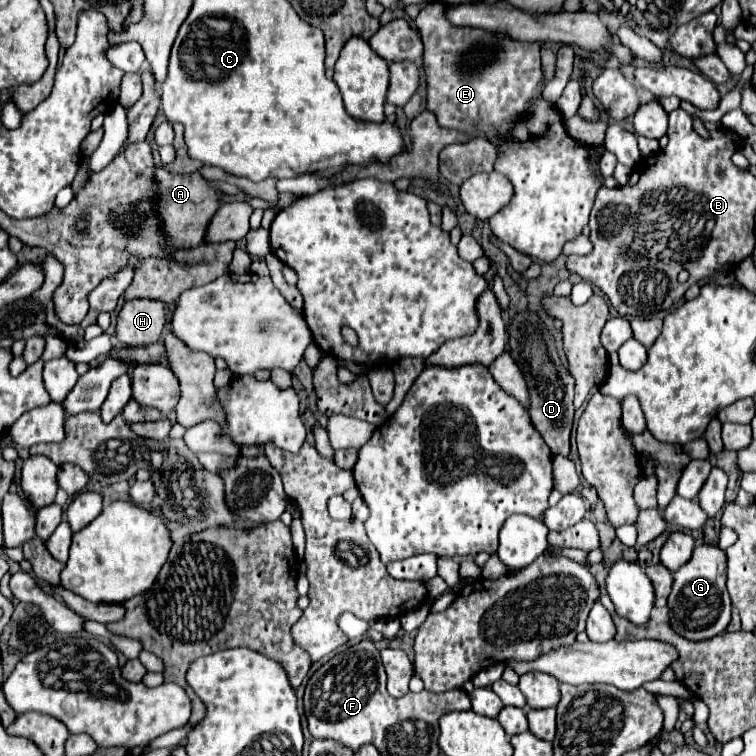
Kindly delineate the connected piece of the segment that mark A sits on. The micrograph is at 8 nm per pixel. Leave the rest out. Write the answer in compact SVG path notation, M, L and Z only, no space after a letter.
M156 168L156 182L158 182L158 194L160 194L160 208L158 216L164 224L164 232L168 240L176 248L194 248L204 242L206 228L220 208L220 196L222 192L208 186L208 182L202 178L202 174L172 174L164 168Z

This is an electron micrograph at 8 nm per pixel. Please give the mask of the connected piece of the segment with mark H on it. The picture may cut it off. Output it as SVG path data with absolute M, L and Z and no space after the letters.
M130 300L116 318L116 340L122 346L148 346L166 330L168 316L158 300Z

